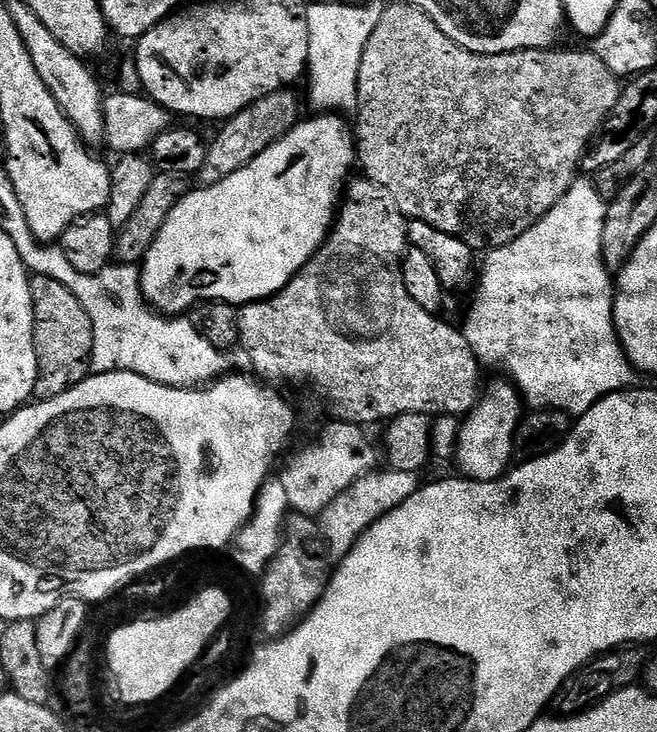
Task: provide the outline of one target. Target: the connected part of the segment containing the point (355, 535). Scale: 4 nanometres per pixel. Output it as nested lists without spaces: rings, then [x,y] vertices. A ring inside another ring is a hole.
[[[393,468],[377,470],[358,478],[358,482],[354,482],[345,492],[338,494],[338,498],[334,498],[334,502],[330,502],[330,506],[326,506],[326,510],[318,517],[322,538],[326,542],[328,554],[333,561],[343,560],[346,554],[350,554],[350,550],[358,542],[358,538],[362,538],[365,530],[374,526],[374,522],[378,522],[378,518],[382,518],[386,514],[390,514],[390,510],[402,506],[402,502],[406,502],[406,498],[410,498],[410,494],[417,492],[422,487],[420,479],[421,477],[414,472],[403,472]]]

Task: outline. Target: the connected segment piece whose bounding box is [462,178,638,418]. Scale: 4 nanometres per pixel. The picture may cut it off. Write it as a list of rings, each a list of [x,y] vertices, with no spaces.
[[[577,179],[570,191],[545,214],[522,238],[514,238],[501,248],[493,248],[483,257],[484,269],[480,272],[480,289],[476,292],[476,301],[468,312],[468,317],[462,323],[462,331],[466,342],[470,342],[470,350],[474,350],[476,359],[481,365],[492,368],[509,368],[513,372],[516,389],[519,390],[523,403],[532,410],[555,410],[566,412],[569,417],[579,418],[586,410],[590,410],[602,397],[610,393],[625,391],[637,383],[638,373],[632,367],[628,356],[623,352],[620,339],[617,338],[616,324],[612,320],[612,302],[614,299],[614,280],[609,268],[602,258],[602,226],[608,213],[605,197],[598,194],[595,183]]]

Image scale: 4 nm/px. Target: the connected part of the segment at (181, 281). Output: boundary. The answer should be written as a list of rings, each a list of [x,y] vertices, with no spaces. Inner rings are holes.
[[[316,114],[313,117],[313,120],[301,119],[282,139],[274,142],[266,150],[262,150],[262,154],[258,154],[258,158],[254,158],[254,162],[250,162],[246,166],[242,166],[242,170],[230,174],[230,178],[222,178],[222,182],[217,184],[193,187],[180,199],[178,206],[174,206],[174,210],[170,210],[158,238],[154,238],[154,246],[150,246],[150,250],[144,255],[140,268],[140,288],[144,292],[144,299],[161,316],[183,317],[185,313],[195,308],[196,305],[204,303],[205,300],[221,300],[227,304],[243,306],[278,294],[278,290],[285,288],[298,274],[298,270],[302,270],[302,266],[306,266],[306,262],[310,262],[312,255],[324,245],[324,240],[332,231],[332,225],[336,223],[336,214],[342,203],[344,189],[353,175],[353,173],[351,174],[352,168],[354,172],[354,165],[357,163],[358,157],[353,129],[350,127],[349,121],[348,124],[344,121],[347,119],[343,115]]]

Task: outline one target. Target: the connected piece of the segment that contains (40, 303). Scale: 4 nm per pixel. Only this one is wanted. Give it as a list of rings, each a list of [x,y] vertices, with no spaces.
[[[32,276],[28,285],[34,306],[34,346],[40,371],[34,396],[37,401],[58,398],[58,394],[66,394],[66,390],[87,380],[92,372],[94,326],[82,302],[78,302],[62,282],[54,282],[54,278],[45,276]]]

